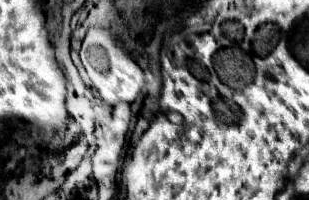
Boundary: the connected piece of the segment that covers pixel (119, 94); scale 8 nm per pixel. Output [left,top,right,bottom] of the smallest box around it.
[81,28,145,106]

